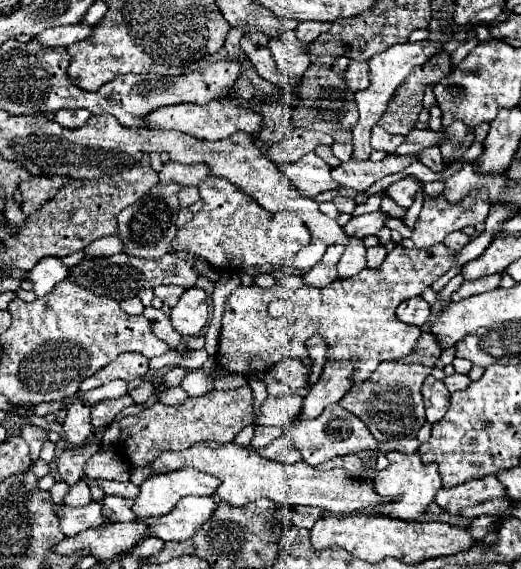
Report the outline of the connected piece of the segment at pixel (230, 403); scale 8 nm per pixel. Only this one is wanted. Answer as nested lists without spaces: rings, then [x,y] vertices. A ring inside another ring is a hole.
[[[248,384],[230,392],[212,390],[204,396],[188,398],[180,406],[168,406],[156,402],[154,406],[146,408],[140,414],[120,418],[120,442],[116,448],[132,464],[144,466],[146,462],[152,462],[154,456],[158,456],[162,450],[168,448],[184,450],[190,448],[190,444],[204,440],[214,440],[220,444],[230,442],[244,426],[252,424],[252,416],[254,416],[254,400]]]

